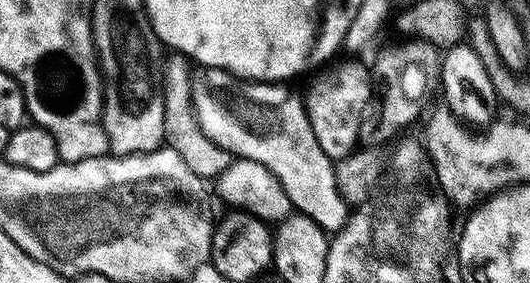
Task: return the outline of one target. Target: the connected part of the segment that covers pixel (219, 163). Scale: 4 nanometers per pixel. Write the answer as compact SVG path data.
M172 58L162 72L162 91L164 94L164 144L173 148L194 170L194 174L205 178L215 178L226 168L230 159L230 153L218 147L202 130L202 126L196 117L196 107L192 104L190 89L190 70L184 64L185 61L180 58Z

